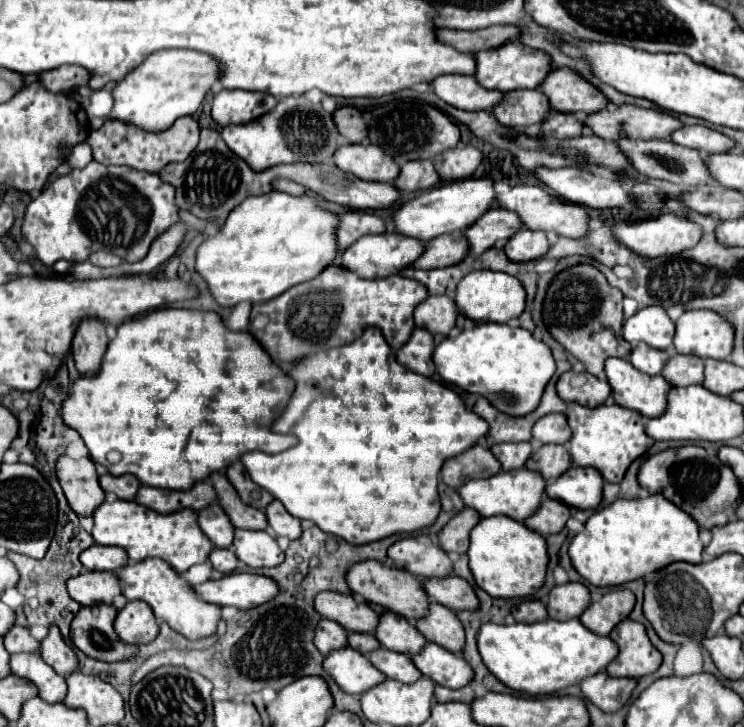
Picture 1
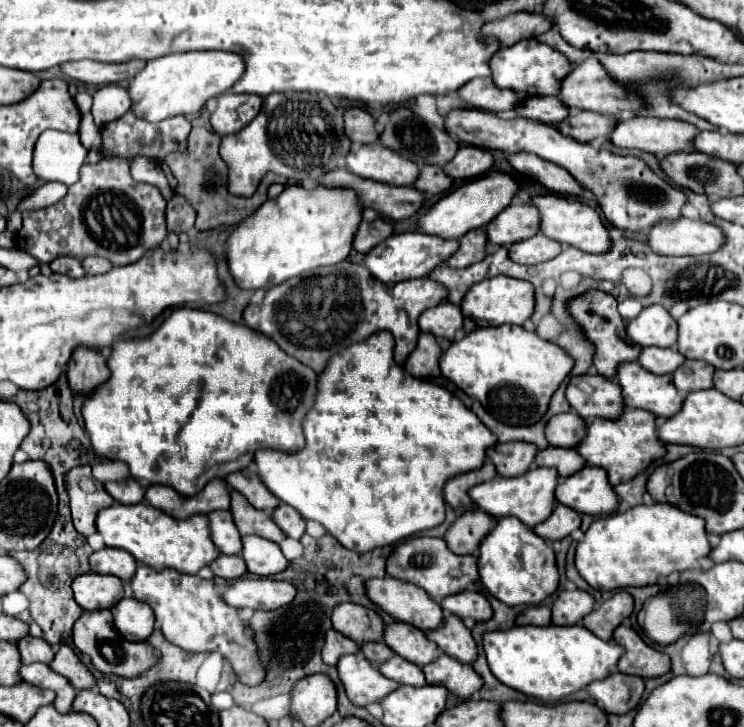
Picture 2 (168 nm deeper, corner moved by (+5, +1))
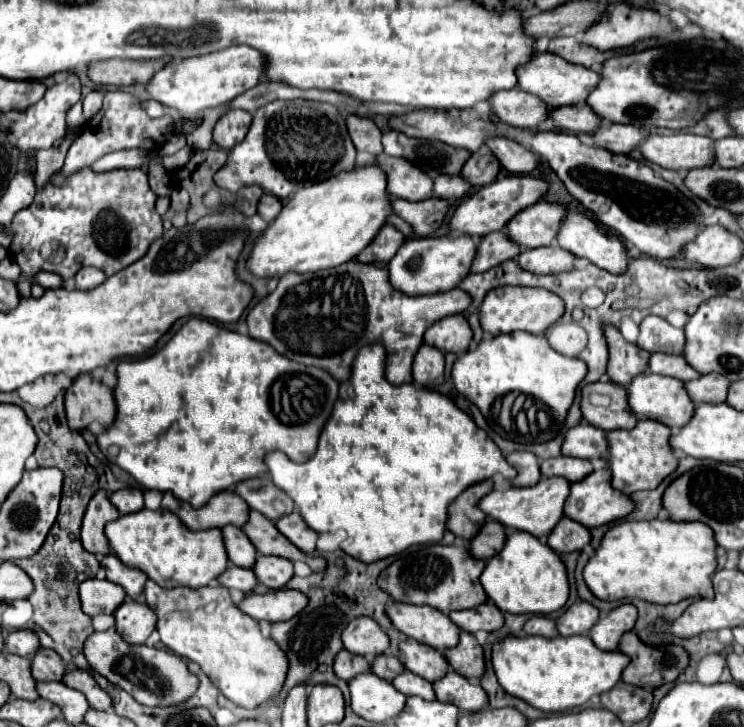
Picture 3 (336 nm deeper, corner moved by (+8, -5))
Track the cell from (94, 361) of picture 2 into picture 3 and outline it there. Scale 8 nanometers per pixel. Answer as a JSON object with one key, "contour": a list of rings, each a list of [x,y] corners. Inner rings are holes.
{"contour":[[[88,374],[78,376],[66,392],[66,416],[74,432],[86,430],[92,422],[108,428],[116,418],[112,390]]]}

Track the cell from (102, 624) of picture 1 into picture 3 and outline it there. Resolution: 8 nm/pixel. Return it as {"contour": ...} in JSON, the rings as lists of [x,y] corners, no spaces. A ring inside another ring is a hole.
{"contour":[[[116,628],[106,632],[94,632],[84,644],[84,656],[90,666],[102,674],[108,682],[126,690],[136,702],[144,706],[178,706],[194,696],[198,690],[198,678],[186,666],[186,662],[166,650],[156,650],[152,646],[132,646],[122,640]]]}

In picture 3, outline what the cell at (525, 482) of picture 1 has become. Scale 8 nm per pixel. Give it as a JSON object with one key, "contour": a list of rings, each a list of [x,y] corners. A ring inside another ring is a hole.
{"contour":[[[542,478],[536,486],[530,488],[508,488],[508,490],[492,490],[488,496],[480,500],[480,510],[486,512],[488,518],[510,526],[512,530],[524,530],[534,534],[536,538],[546,538],[558,520],[564,516],[564,502],[570,494],[570,482],[566,478]]]}

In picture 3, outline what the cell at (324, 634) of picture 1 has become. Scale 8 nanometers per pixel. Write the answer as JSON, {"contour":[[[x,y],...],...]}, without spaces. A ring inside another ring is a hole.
{"contour":[[[340,650],[340,654],[334,660],[334,672],[336,672],[338,678],[350,682],[358,674],[370,672],[370,660],[364,658],[364,656],[350,654],[348,650]]]}

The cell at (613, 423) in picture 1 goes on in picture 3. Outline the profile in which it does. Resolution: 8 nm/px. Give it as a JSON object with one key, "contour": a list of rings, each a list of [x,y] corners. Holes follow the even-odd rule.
{"contour":[[[642,418],[638,420],[636,428],[632,430],[612,430],[606,434],[608,436],[608,454],[606,454],[606,460],[610,462],[610,468],[612,468],[612,486],[624,494],[634,494],[636,490],[654,490],[666,476],[670,476],[676,468],[678,468],[678,458],[676,454],[672,452],[672,446],[670,446],[670,436],[672,436],[672,430],[660,422],[648,422],[648,418]]]}

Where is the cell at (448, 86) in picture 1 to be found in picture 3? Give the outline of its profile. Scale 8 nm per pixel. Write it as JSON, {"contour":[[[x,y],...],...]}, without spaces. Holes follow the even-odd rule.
{"contour":[[[520,88],[496,92],[490,102],[494,104],[494,112],[502,122],[518,128],[538,130],[538,126],[550,118],[550,106],[538,96]]]}

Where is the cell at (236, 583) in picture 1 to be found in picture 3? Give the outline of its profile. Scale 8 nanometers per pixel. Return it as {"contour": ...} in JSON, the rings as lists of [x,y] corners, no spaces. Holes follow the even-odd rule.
{"contour":[[[274,590],[268,594],[248,594],[240,602],[240,610],[244,610],[254,620],[266,622],[284,622],[302,612],[308,604],[308,596],[298,590]]]}

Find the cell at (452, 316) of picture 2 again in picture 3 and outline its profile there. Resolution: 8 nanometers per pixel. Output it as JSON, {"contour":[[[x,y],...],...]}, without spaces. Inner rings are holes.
{"contour":[[[454,314],[454,316],[446,316],[444,320],[438,320],[424,334],[424,342],[428,346],[454,354],[464,354],[470,346],[470,340],[472,340],[472,330],[462,314]]]}

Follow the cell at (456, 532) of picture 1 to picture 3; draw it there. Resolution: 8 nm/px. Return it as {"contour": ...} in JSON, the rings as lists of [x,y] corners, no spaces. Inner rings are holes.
{"contour":[[[488,520],[482,526],[480,536],[470,540],[468,548],[470,548],[470,554],[474,558],[488,560],[488,558],[492,558],[492,556],[496,556],[500,552],[500,548],[504,546],[504,540],[506,540],[506,528],[500,522]]]}

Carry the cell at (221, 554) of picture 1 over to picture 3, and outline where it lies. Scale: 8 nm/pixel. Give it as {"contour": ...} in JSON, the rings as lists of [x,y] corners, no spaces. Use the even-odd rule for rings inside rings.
{"contour":[[[230,564],[228,570],[218,580],[226,588],[236,588],[236,590],[242,590],[242,592],[252,592],[254,586],[258,584],[258,580],[256,580],[256,576],[250,568],[240,568],[240,566],[234,566],[234,564]]]}

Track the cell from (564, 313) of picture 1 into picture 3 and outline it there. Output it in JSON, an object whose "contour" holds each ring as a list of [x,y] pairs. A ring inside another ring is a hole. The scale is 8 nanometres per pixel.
{"contour":[[[606,326],[606,338],[608,338],[608,348],[610,348],[606,374],[610,376],[612,382],[620,386],[630,386],[636,374],[644,374],[650,360],[650,352],[638,348],[636,344],[626,342],[624,336],[612,326]]]}

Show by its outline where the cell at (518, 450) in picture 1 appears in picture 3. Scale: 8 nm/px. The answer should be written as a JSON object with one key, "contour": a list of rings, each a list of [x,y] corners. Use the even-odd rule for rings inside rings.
{"contour":[[[512,452],[506,460],[518,470],[518,476],[512,480],[514,486],[534,486],[540,480],[540,460],[532,452]]]}

